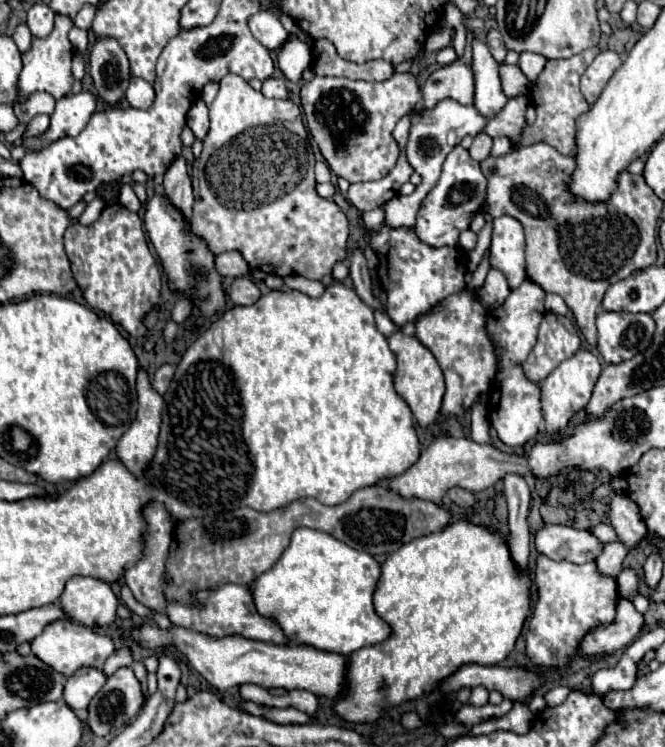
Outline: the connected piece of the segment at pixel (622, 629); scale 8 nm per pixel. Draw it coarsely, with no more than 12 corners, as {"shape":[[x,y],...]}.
{"shape":[[625,598],[613,624],[595,626],[579,642],[581,656],[611,654],[643,628]]}

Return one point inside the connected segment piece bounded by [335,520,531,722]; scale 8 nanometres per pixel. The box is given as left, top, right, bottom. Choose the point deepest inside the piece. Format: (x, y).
(453, 597)

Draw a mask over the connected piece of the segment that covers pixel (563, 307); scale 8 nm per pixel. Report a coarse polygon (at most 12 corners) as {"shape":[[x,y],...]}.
{"shape":[[547,294],[545,308],[553,314],[569,312],[559,294]]}

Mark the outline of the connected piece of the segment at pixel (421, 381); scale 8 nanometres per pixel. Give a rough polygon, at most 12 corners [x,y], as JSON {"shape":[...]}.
{"shape":[[415,336],[389,338],[395,390],[419,426],[435,422],[443,372]]}

